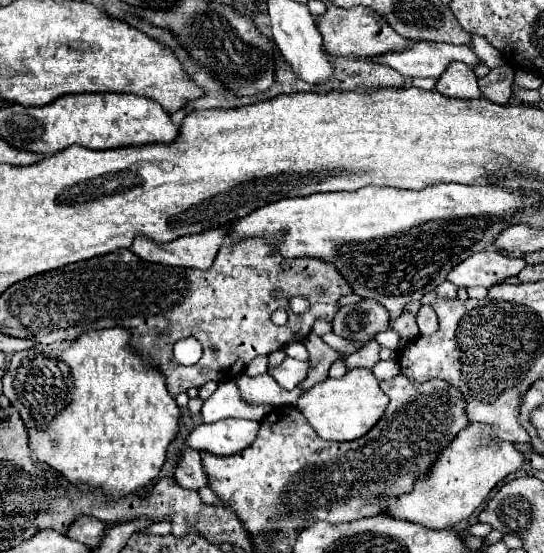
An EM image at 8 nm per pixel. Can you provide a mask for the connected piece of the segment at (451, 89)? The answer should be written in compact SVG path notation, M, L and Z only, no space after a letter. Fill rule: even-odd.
M451 63L447 71L439 77L435 89L441 95L447 97L457 97L457 99L477 99L481 97L481 91L477 87L477 77L471 67L465 63Z

